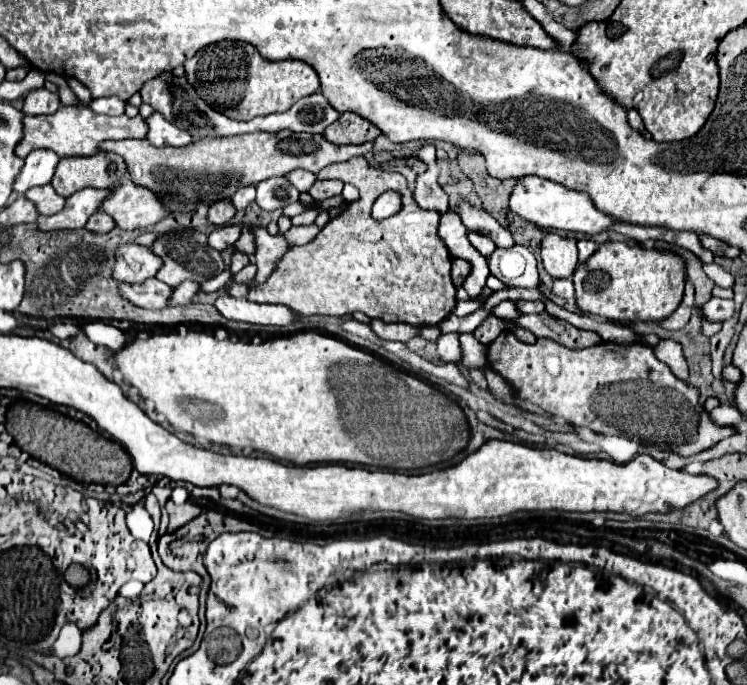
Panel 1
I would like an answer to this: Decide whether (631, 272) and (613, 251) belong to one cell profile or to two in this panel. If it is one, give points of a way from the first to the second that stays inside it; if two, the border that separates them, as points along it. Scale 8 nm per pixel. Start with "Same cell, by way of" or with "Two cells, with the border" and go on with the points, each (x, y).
Same cell, by way of (625, 255)

